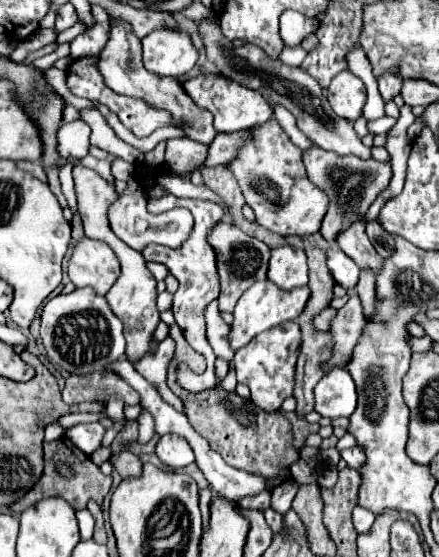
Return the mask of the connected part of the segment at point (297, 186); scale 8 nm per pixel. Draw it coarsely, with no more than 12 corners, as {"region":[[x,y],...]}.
{"region":[[276,120],[230,170],[260,226],[320,230],[328,196]]}

